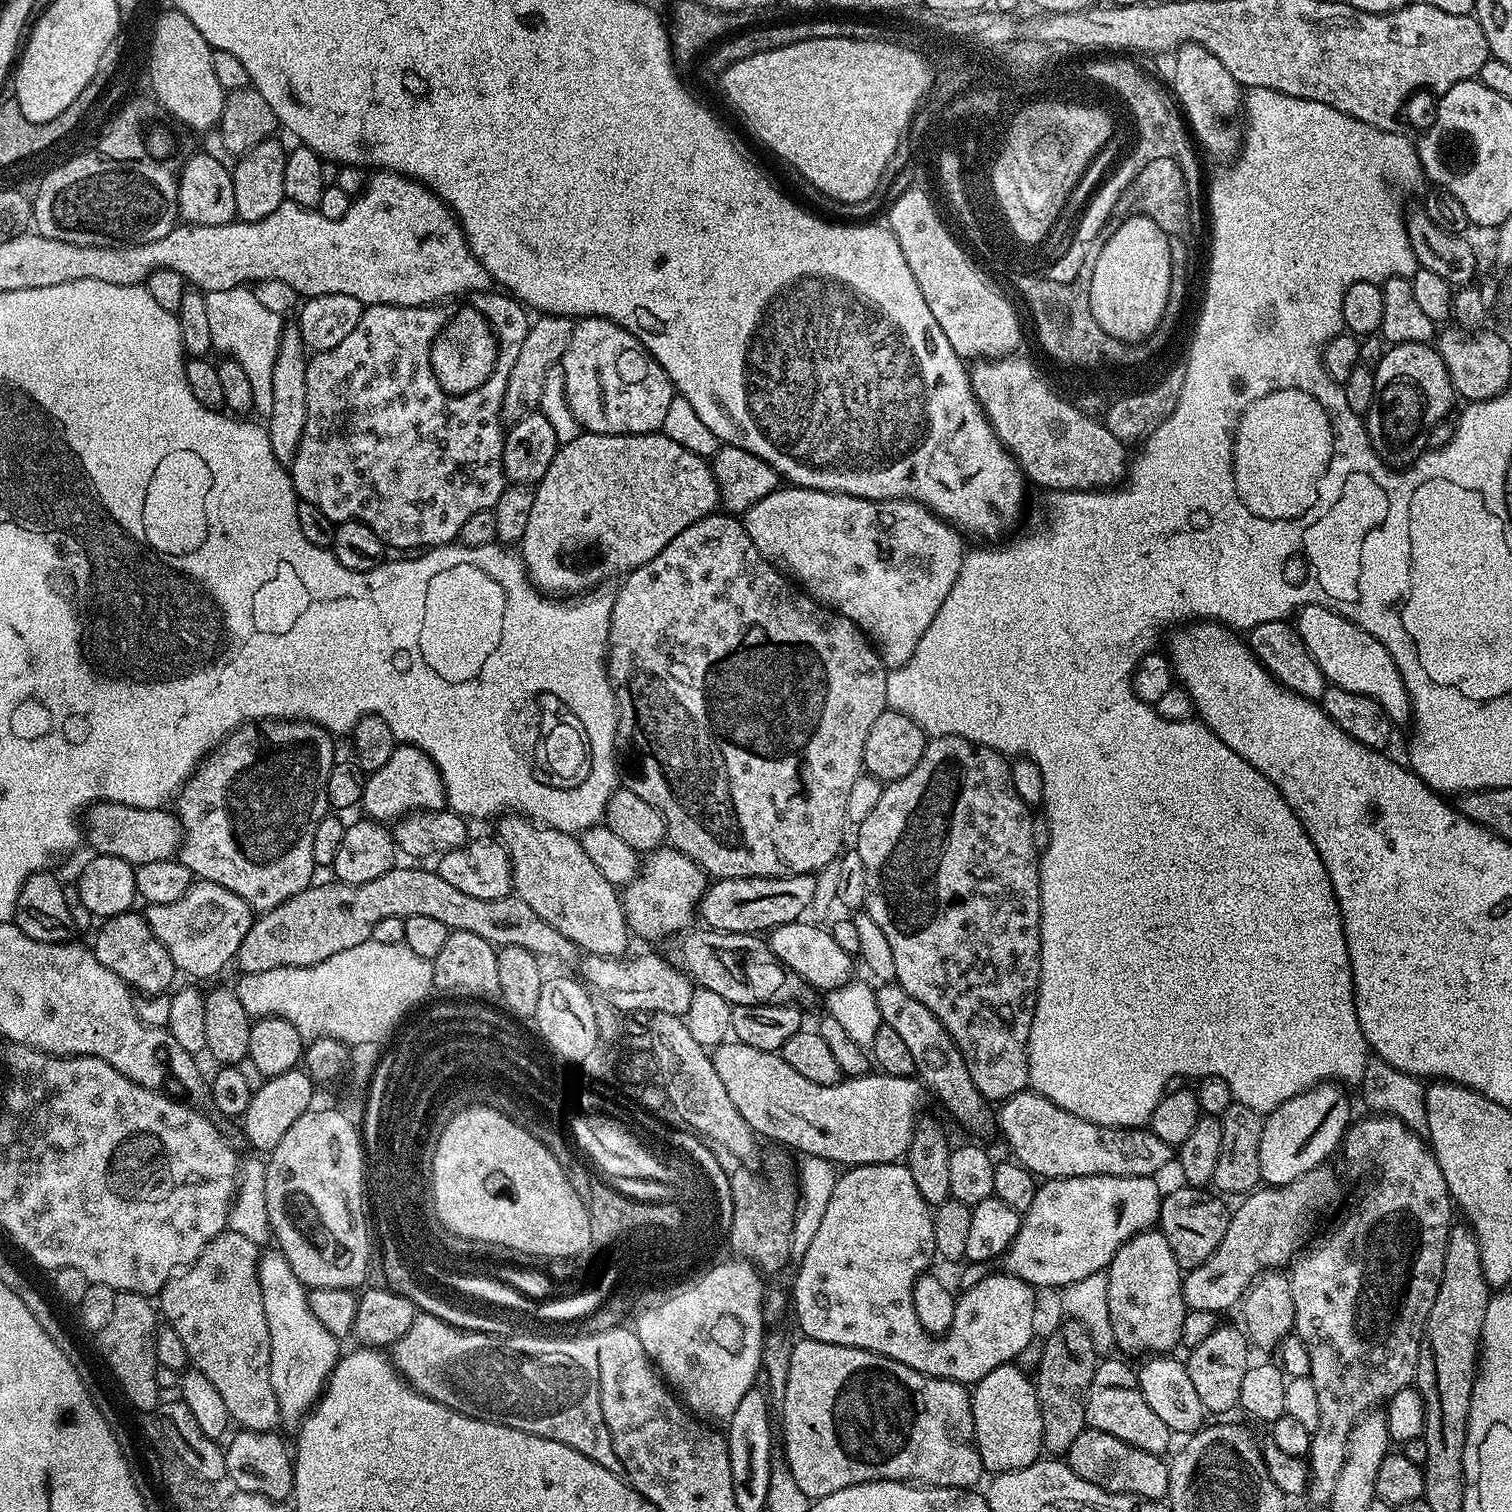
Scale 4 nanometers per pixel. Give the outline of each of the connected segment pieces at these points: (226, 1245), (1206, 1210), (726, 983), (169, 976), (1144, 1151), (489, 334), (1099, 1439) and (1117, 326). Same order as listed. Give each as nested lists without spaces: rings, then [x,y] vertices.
[[[231,1230],[219,1232],[204,1247],[194,1263],[166,1281],[158,1293],[158,1308],[167,1327],[182,1338],[191,1367],[197,1368],[210,1382],[214,1382],[222,1402],[226,1402],[231,1423],[249,1432],[270,1432],[281,1423],[280,1407],[270,1386],[270,1326],[262,1302],[260,1285],[261,1245]]]
[[[1183,1186],[1165,1195],[1160,1202],[1159,1231],[1163,1232],[1166,1242],[1170,1242],[1170,1250],[1174,1250],[1174,1258],[1181,1269],[1191,1270],[1206,1262],[1218,1250],[1222,1238],[1228,1229],[1229,1213],[1215,1200],[1211,1191],[1199,1187]]]
[[[685,931],[675,941],[677,944],[673,946],[672,952],[676,955],[675,963],[697,989],[714,991],[731,1006],[795,1001],[795,996],[802,989],[800,977],[792,975],[772,955],[767,943],[759,935],[751,932],[692,931]]]
[[[129,910],[117,916],[109,916],[101,924],[104,925],[96,936],[94,951],[98,962],[102,962],[106,970],[114,970],[114,974],[118,974],[118,978],[122,978],[125,984],[136,990],[141,988],[144,994],[164,994],[173,987],[172,979],[178,976],[176,964],[141,913],[139,916],[136,910]]]
[[[1025,1090],[1012,1096],[999,1105],[998,1132],[1004,1135],[1013,1157],[1024,1168],[1029,1168],[1033,1176],[1049,1180],[1061,1180],[1064,1176],[1093,1176],[1094,1174],[1110,1174],[1111,1176],[1151,1176],[1155,1177],[1168,1163],[1173,1163],[1173,1145],[1162,1142],[1147,1127],[1111,1128],[1095,1124],[1089,1120],[1078,1118],[1066,1110],[1062,1110],[1054,1102],[1040,1095],[1035,1090]]]
[[[441,302],[430,306],[430,314],[432,308],[436,311],[436,330],[432,328],[432,374],[434,378],[440,380],[441,386],[446,386],[448,390],[460,392],[460,390],[468,390],[474,388],[486,374],[492,374],[498,366],[500,360],[498,356],[502,354],[500,348],[500,332],[492,330],[489,317],[486,317],[484,306],[473,306],[468,302]]]
[[[1085,1427],[1084,1432],[1074,1438],[1074,1446],[1070,1446],[1066,1454],[1066,1463],[1078,1478],[1108,1492],[1139,1494],[1159,1501],[1168,1495],[1168,1464],[1161,1457],[1138,1450],[1122,1442],[1122,1438],[1114,1438],[1114,1434],[1106,1434],[1102,1430]]]
[[[1127,218],[1122,231],[1116,232],[1116,240],[1105,239],[1099,245],[1099,263],[1094,270],[1092,309],[1100,316],[1100,324],[1108,328],[1116,341],[1121,336],[1146,336],[1160,322],[1161,308],[1166,306],[1169,270],[1171,268],[1170,246],[1166,234],[1150,219]]]

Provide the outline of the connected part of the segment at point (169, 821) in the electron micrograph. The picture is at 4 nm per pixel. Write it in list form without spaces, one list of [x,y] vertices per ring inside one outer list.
[[[96,802],[83,813],[82,832],[93,853],[122,858],[130,865],[171,860],[179,853],[184,838],[175,811],[164,808],[135,808],[125,804]]]

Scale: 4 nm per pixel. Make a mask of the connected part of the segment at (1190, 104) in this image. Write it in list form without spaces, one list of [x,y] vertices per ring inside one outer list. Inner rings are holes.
[[[1184,42],[1175,49],[1176,60],[1171,61],[1171,71],[1178,75],[1174,90],[1175,96],[1182,100],[1183,117],[1187,127],[1194,133],[1195,139],[1200,139],[1199,147],[1209,152],[1212,156],[1217,156],[1220,160],[1231,161],[1239,153],[1242,143],[1240,141],[1225,140],[1220,137],[1222,123],[1229,116],[1237,116],[1242,109],[1241,85],[1236,79],[1218,62],[1218,58],[1205,56],[1200,44]]]

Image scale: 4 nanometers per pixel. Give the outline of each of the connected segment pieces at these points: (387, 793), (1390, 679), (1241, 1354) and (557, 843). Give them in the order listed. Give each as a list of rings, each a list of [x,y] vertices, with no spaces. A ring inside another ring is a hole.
[[[412,744],[396,746],[386,764],[364,781],[363,815],[377,822],[395,822],[405,810],[444,808],[445,804],[444,789],[435,764],[422,749]]]
[[[1305,604],[1295,613],[1294,631],[1319,666],[1320,673],[1331,687],[1373,700],[1389,721],[1407,721],[1410,716],[1408,692],[1404,689],[1400,671],[1394,666],[1394,658],[1390,658],[1386,646],[1382,646],[1382,642],[1378,642],[1378,638],[1369,634],[1366,628],[1360,627],[1359,623],[1337,613],[1336,620],[1332,612],[1335,611],[1328,606]]]
[[[1218,1326],[1187,1353],[1186,1363],[1190,1383],[1194,1385],[1198,1398],[1202,1398],[1205,1413],[1228,1412],[1239,1405],[1242,1394],[1242,1377],[1246,1375],[1250,1363],[1248,1348],[1250,1349],[1250,1341],[1239,1327]]]
[[[523,814],[499,817],[495,835],[512,863],[512,887],[515,895],[565,936],[581,953],[620,958],[628,948],[629,929],[617,889],[586,858],[575,835],[546,828]]]

